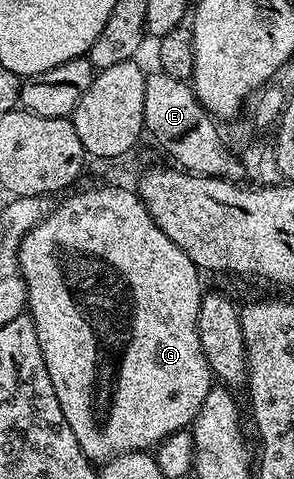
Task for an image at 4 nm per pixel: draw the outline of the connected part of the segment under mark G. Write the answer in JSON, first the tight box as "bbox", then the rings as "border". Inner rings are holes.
{"bbox":[19,185,215,463],"border":[[[105,185],[102,189],[85,189],[82,193],[72,193],[64,198],[66,201],[62,205],[54,204],[49,214],[25,236],[19,247],[19,267],[25,280],[27,313],[37,328],[43,363],[47,363],[51,387],[55,387],[55,399],[59,399],[63,415],[67,415],[67,423],[71,423],[71,431],[75,431],[75,439],[79,439],[83,455],[89,458],[90,462],[104,463],[124,453],[152,450],[172,433],[189,429],[197,418],[203,399],[207,399],[209,390],[214,388],[215,378],[209,372],[209,364],[199,343],[197,320],[203,288],[201,289],[202,274],[196,263],[178,245],[171,243],[171,239],[167,239],[163,231],[159,231],[155,219],[151,219],[147,207],[134,190],[132,193],[131,190],[120,189],[117,185]]]}

